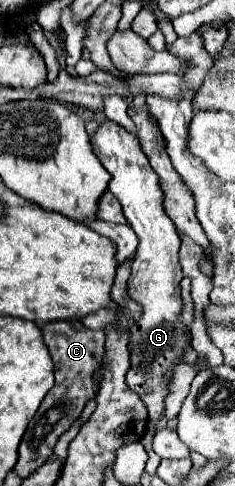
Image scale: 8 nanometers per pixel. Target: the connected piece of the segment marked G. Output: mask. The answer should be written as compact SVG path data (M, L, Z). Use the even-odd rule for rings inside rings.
M105 121L99 125L97 133L91 137L95 155L101 165L111 173L109 191L119 199L125 219L139 237L137 255L133 261L133 273L127 283L129 297L141 305L141 319L129 329L129 353L131 367L127 371L127 385L135 391L147 405L149 421L155 427L165 411L165 397L169 393L169 383L173 381L173 371L181 363L191 339L181 323L179 315L183 309L179 283L183 271L179 265L179 235L177 227L169 219L163 207L163 193L159 187L159 177L149 165L149 159L139 147L139 141L127 133L121 125Z

